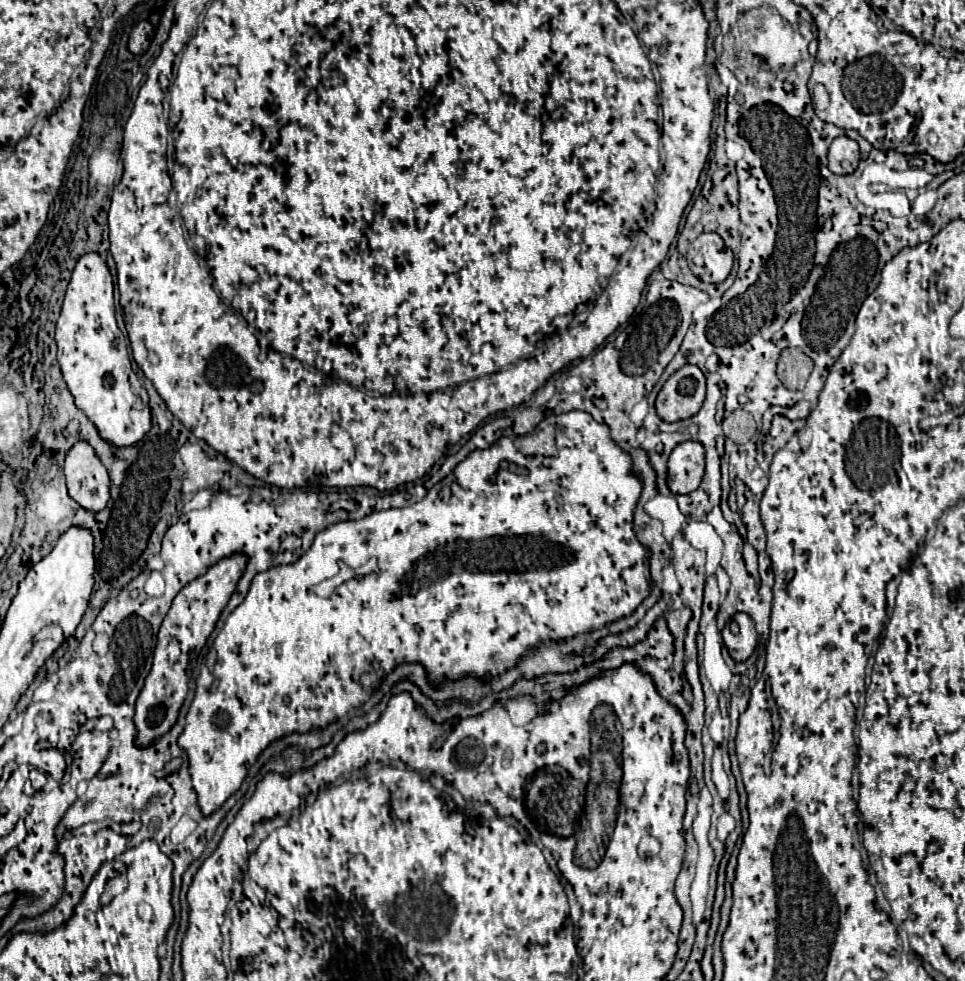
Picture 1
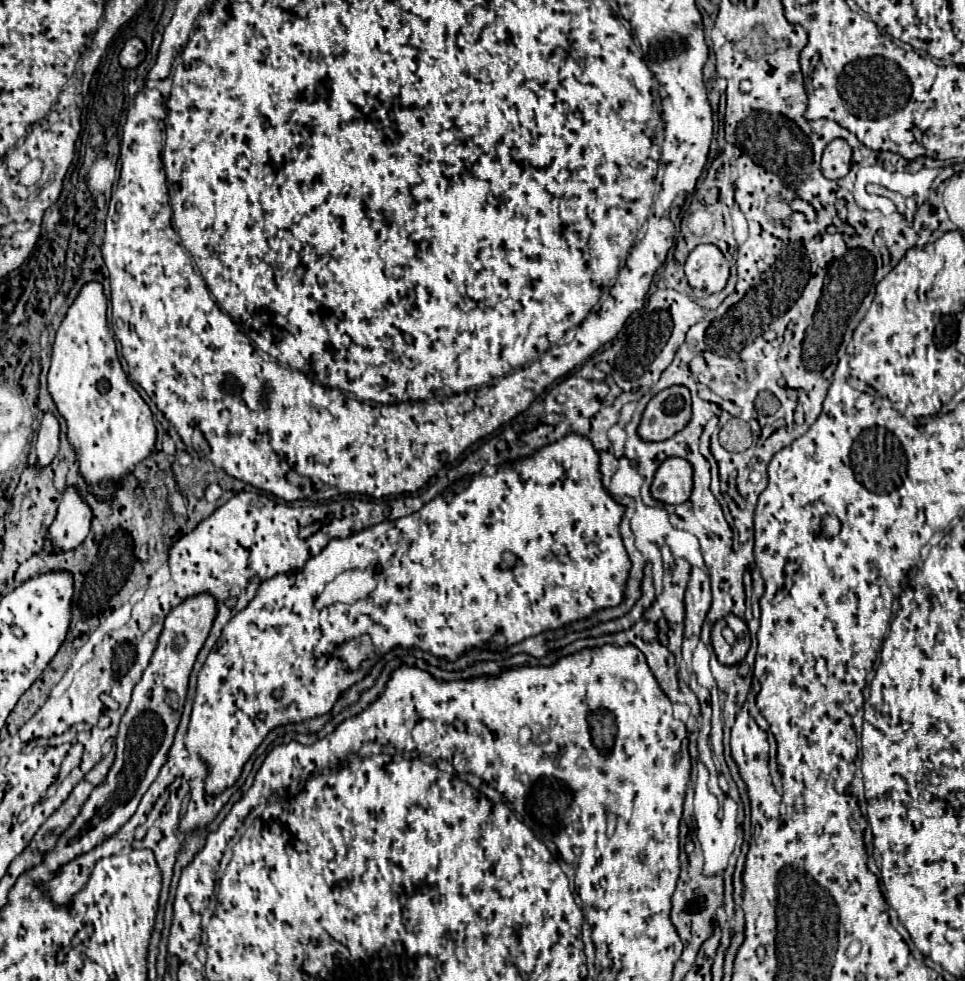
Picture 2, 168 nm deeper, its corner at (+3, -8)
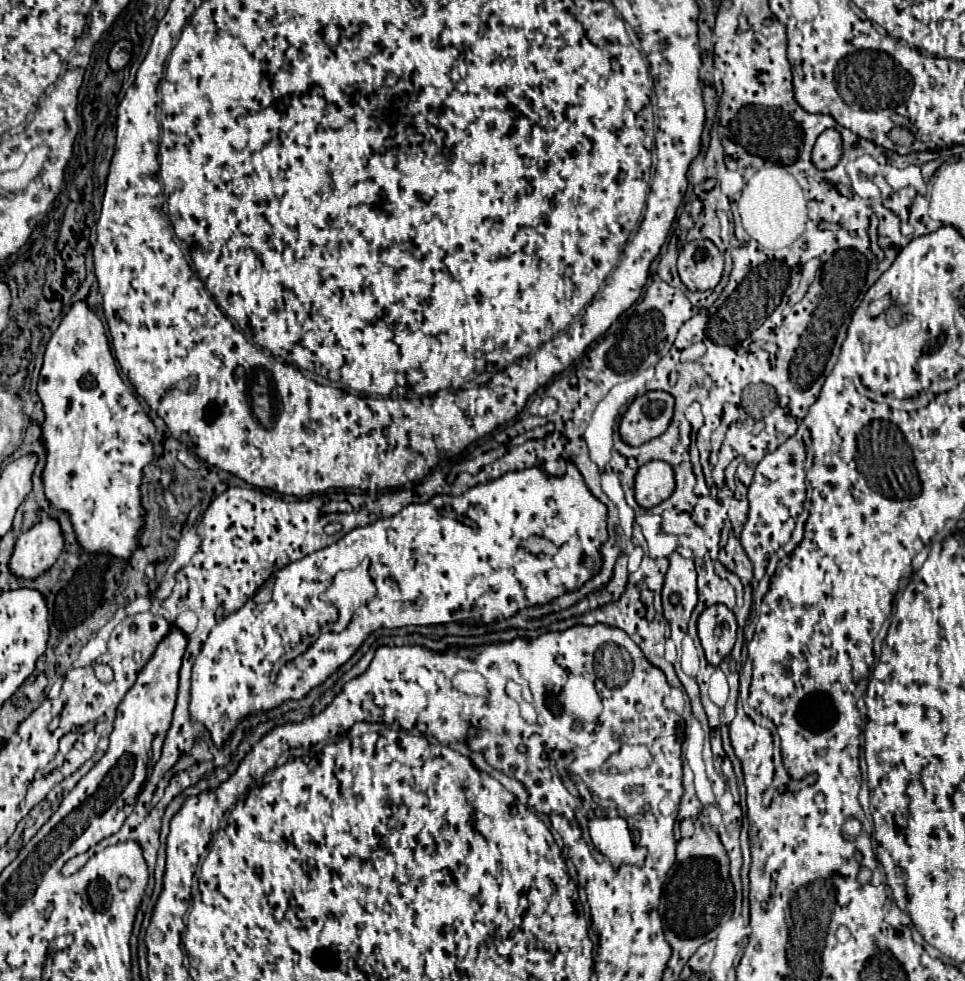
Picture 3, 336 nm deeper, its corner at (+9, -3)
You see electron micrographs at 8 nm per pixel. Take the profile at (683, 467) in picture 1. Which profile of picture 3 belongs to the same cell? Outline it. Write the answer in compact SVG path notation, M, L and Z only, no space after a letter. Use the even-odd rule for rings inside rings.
M663 460L643 464L635 478L635 500L643 508L653 508L667 500L675 490L675 472Z

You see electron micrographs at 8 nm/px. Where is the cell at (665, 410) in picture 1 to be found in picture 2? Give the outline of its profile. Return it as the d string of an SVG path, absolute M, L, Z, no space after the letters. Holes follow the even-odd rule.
M669 387L657 393L645 407L639 437L643 441L665 441L681 431L691 419L691 395L685 387Z

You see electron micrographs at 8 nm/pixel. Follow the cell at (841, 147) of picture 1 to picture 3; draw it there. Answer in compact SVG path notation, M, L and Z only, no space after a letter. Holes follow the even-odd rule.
M825 130L813 148L813 164L819 170L829 170L833 166L837 166L837 162L841 160L843 154L843 142L841 142L841 134L837 130Z

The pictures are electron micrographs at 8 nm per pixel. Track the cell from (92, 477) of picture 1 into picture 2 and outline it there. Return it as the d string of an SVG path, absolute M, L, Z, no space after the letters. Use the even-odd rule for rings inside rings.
M75 487L63 491L63 499L57 509L57 517L49 527L49 541L53 553L75 549L83 543L91 525L91 509L81 501Z

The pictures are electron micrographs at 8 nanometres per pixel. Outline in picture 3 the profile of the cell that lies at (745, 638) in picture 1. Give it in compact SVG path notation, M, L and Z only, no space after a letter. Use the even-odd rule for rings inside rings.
M723 604L709 606L699 616L697 630L699 630L699 640L705 650L707 660L713 666L721 664L721 660L731 654L733 644L735 644L737 620L735 620L733 612Z

